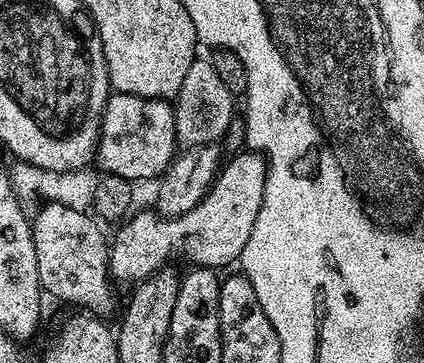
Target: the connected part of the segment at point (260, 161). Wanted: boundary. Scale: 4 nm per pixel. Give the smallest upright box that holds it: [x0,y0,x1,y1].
[110,152,266,284]

